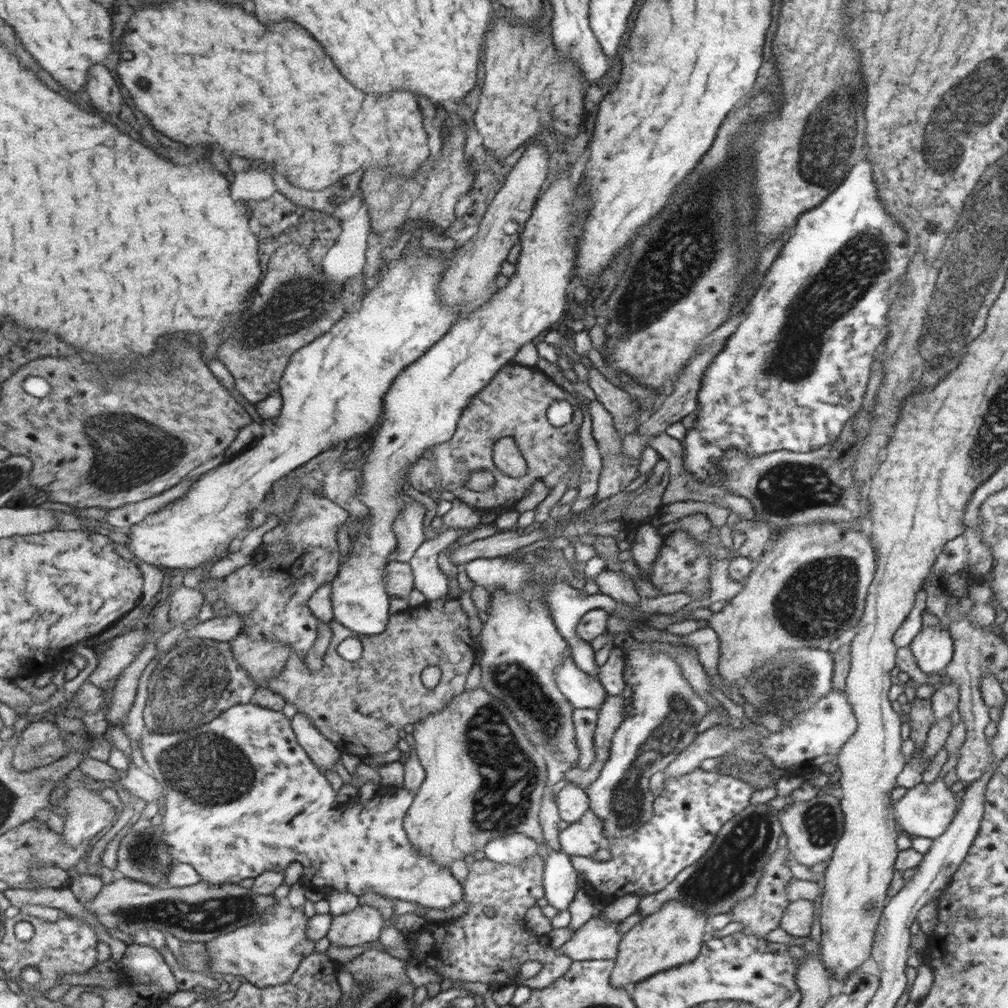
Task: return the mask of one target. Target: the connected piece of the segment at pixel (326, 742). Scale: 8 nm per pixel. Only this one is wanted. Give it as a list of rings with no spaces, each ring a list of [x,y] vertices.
[[[297,712],[294,716],[293,728],[298,734],[300,744],[316,761],[323,773],[326,769],[335,771],[336,762],[342,760],[344,751],[321,732],[309,713]]]

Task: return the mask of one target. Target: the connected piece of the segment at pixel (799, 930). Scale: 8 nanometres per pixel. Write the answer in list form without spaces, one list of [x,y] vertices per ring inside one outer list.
[[[804,899],[796,900],[789,902],[788,906],[784,909],[779,927],[792,936],[806,937],[810,935],[814,918],[814,902]]]

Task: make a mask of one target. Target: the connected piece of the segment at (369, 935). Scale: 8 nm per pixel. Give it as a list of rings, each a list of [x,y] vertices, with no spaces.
[[[359,904],[349,913],[336,916],[328,936],[334,946],[358,946],[379,940],[384,917],[378,907]]]

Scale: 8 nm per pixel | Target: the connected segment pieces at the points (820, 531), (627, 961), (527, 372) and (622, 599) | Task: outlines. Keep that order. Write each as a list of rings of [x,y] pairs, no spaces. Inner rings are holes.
[[[814,521],[814,524],[778,529],[771,544],[772,547],[754,563],[742,591],[727,601],[722,611],[705,620],[706,626],[718,634],[720,678],[732,688],[742,688],[746,678],[752,676],[758,666],[768,664],[782,650],[828,649],[832,640],[858,624],[864,610],[864,598],[869,594],[868,584],[876,576],[877,551],[873,539],[842,525],[840,521]]]
[[[670,899],[654,914],[632,927],[622,936],[614,968],[610,976],[610,985],[618,988],[632,988],[637,982],[642,982],[678,965],[685,965],[697,960],[701,954],[700,948],[706,934],[706,913],[694,909],[689,904]]]
[[[515,362],[507,364],[497,375],[485,386],[477,395],[475,394],[460,414],[458,419],[458,426],[452,435],[450,440],[442,442],[433,450],[426,450],[425,456],[420,457],[416,462],[412,463],[408,471],[408,487],[415,488],[416,490],[427,493],[432,487],[444,487],[445,495],[458,497],[462,502],[467,503],[473,508],[477,508],[482,512],[511,512],[514,506],[519,500],[525,496],[526,490],[534,484],[536,478],[546,478],[548,474],[552,474],[552,480],[547,484],[550,489],[554,488],[554,484],[558,482],[558,478],[562,474],[566,474],[566,470],[570,470],[570,460],[568,460],[568,452],[566,452],[566,444],[576,439],[576,434],[579,434],[580,424],[582,424],[582,411],[580,410],[580,404],[575,396],[570,396],[568,392],[564,392],[562,388],[558,388],[545,373],[540,372],[538,367],[525,367]],[[554,400],[566,400],[572,404],[574,408],[574,418],[570,421],[570,424],[556,427],[548,421],[546,412],[548,406],[554,402]],[[504,437],[512,437],[524,460],[527,462],[528,470],[522,477],[511,477],[504,473],[504,470],[496,467],[494,462],[494,444],[497,440]],[[477,470],[487,470],[491,472],[495,478],[495,485],[490,489],[488,494],[488,500],[490,502],[480,502],[476,500],[476,496],[472,496],[466,488],[454,488],[454,480],[466,480],[466,476],[470,472]]]
[[[606,569],[593,580],[599,586],[600,592],[614,598],[618,603],[636,605],[640,601],[640,595],[634,587],[635,581],[626,578],[622,571]]]

